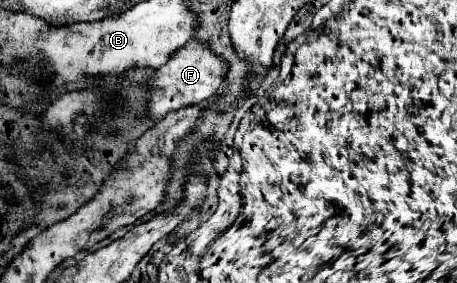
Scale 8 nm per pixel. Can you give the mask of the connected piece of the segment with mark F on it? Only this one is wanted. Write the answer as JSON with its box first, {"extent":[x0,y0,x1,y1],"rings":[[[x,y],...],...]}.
{"extent":[148,42,230,120],"rings":[[[190,42],[180,52],[176,52],[148,82],[150,116],[160,120],[172,110],[186,108],[204,98],[210,98],[212,94],[216,94],[216,90],[224,82],[228,70],[230,70],[230,64],[226,64],[226,60],[222,60],[222,56],[218,56],[216,52],[210,52],[210,48],[206,48],[206,44]]]}

